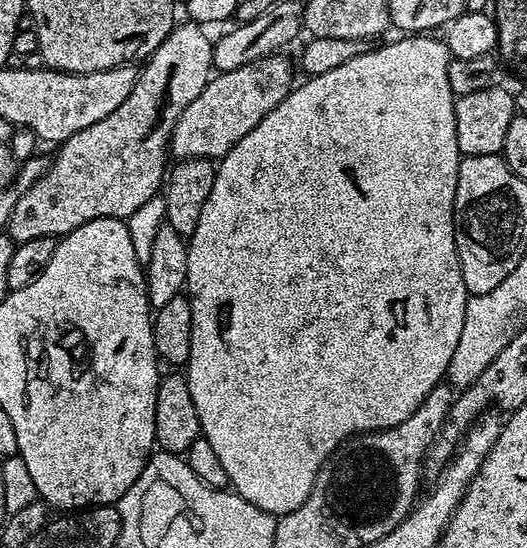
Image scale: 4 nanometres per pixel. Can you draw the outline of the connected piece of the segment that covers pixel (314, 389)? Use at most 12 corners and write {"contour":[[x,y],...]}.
{"contour":[[449,47],[308,77],[187,237],[232,491],[299,510],[446,379]]}

